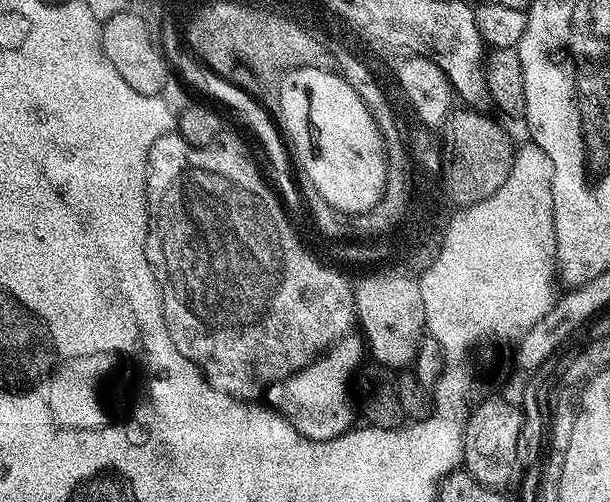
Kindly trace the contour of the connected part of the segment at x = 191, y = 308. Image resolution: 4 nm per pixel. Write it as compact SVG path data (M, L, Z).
M173 130L166 133L154 146L150 146L148 155L148 233L146 234L146 258L154 270L160 283L162 306L166 318L166 330L170 330L170 338L174 338L174 346L194 362L200 371L207 376L214 390L222 390L222 394L233 396L236 400L256 402L268 392L269 388L294 375L306 365L320 359L333 345L339 343L353 331L356 324L356 303L354 288L344 276L336 273L335 267L316 259L315 255L302 243L296 228L289 221L289 214L279 195L268 189L266 181L260 177L256 164L236 144L217 143L207 148L190 146Z

